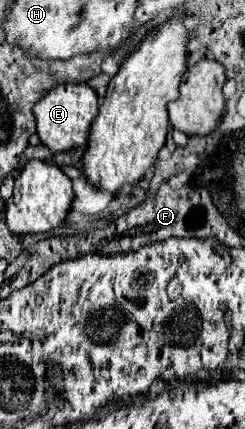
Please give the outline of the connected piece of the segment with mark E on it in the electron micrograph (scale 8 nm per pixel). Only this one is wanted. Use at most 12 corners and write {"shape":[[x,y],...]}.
{"shape":[[56,85],[34,107],[52,153],[86,147],[98,95]]}

